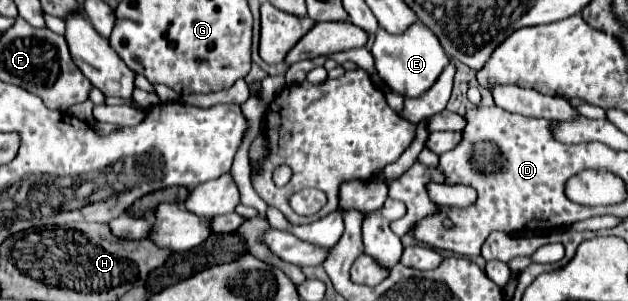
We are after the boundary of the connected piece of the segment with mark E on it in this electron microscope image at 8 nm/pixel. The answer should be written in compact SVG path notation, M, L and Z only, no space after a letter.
M413 23L405 33L393 35L393 39L385 39L387 31L377 31L375 43L371 47L371 53L375 57L375 67L379 71L379 77L399 95L407 97L419 97L423 95L441 75L441 71L449 65L449 57L443 51L439 39L435 33L431 33L429 27L423 27L423 23Z

